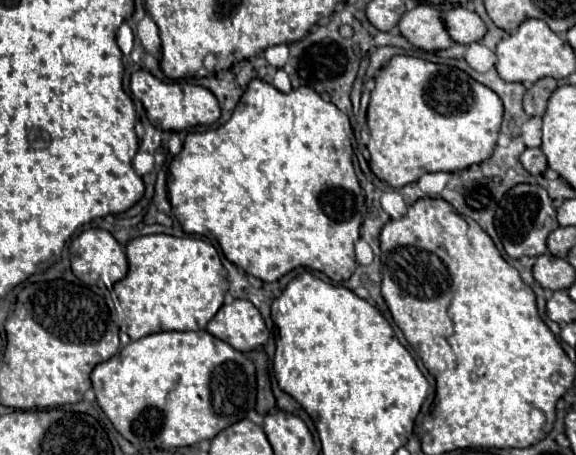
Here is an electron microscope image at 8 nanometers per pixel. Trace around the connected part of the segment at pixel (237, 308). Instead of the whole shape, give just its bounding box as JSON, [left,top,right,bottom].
[206,299,270,353]

